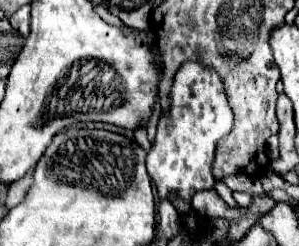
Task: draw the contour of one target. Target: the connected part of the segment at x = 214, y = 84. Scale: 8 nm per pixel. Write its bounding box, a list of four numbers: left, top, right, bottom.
[147,62,233,202]

